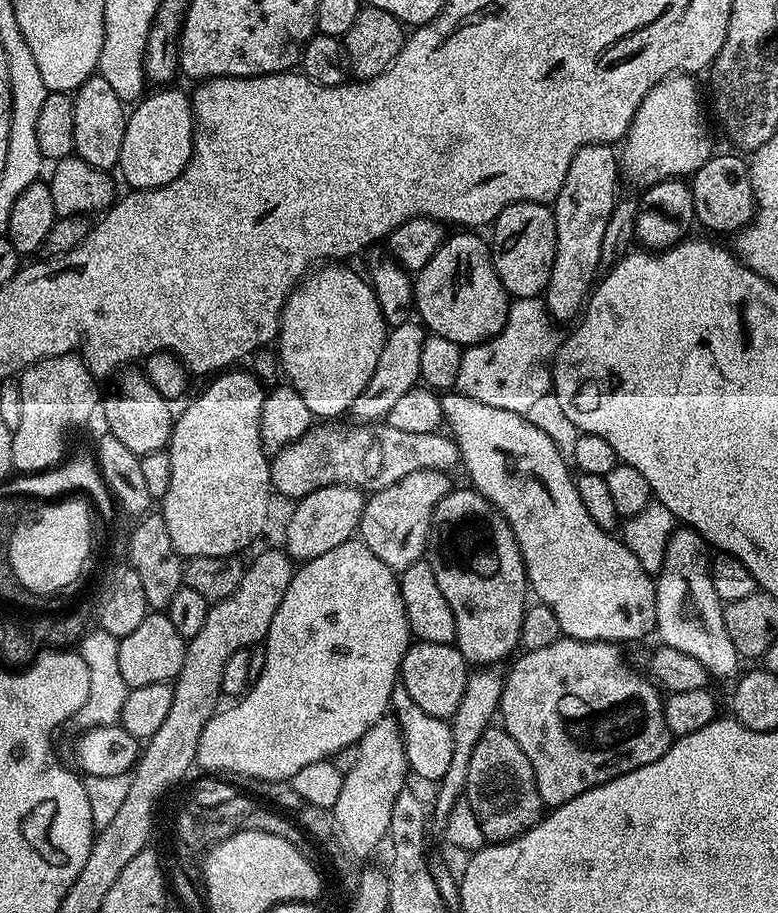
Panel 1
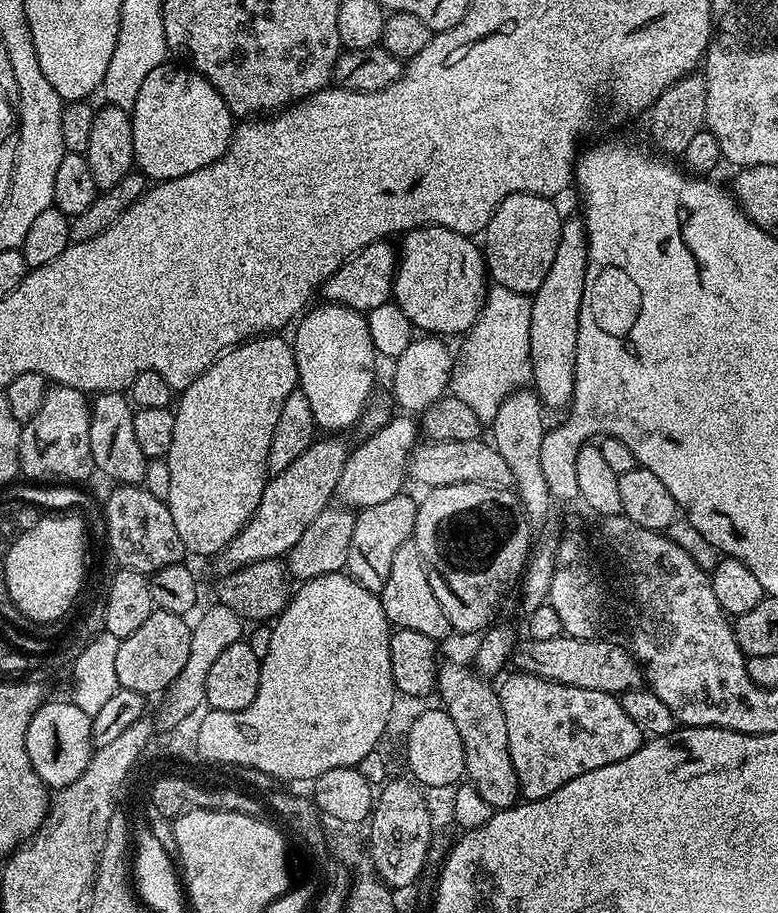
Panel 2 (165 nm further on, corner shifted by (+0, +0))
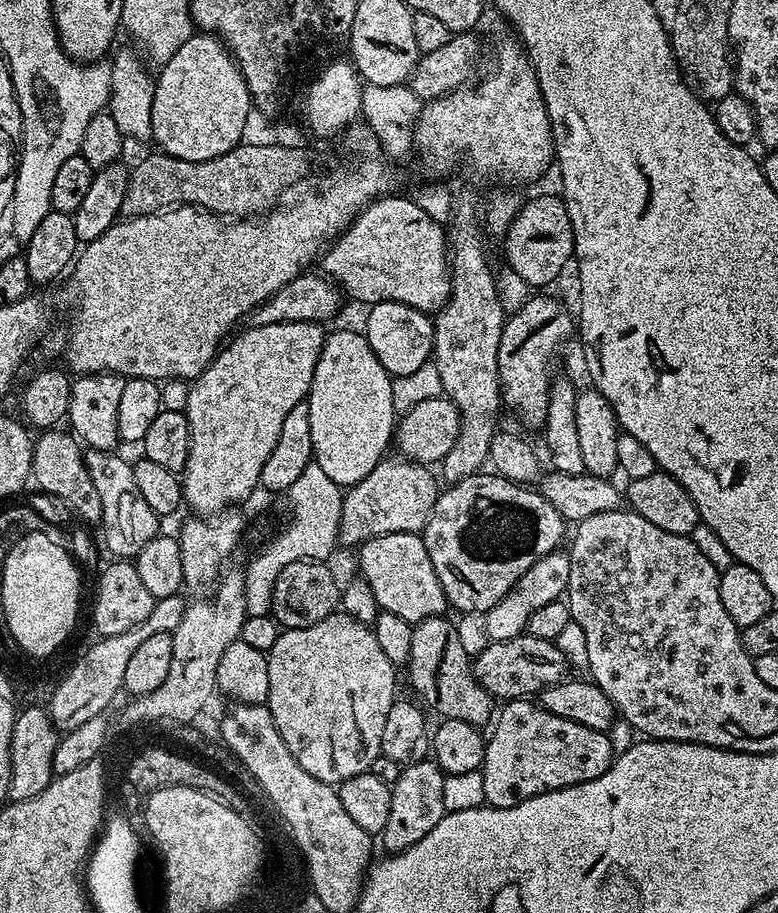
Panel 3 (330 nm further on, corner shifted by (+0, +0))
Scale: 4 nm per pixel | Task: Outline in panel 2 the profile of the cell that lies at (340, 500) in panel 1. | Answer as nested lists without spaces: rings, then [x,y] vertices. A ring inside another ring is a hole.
[[[393,415],[387,423],[365,435],[365,440],[356,449],[349,451],[335,493],[341,505],[359,510],[378,506],[378,502],[387,502],[389,498],[401,495],[404,476],[406,480],[410,472],[412,449],[418,443],[418,424],[412,421],[415,419],[411,415],[399,415]]]

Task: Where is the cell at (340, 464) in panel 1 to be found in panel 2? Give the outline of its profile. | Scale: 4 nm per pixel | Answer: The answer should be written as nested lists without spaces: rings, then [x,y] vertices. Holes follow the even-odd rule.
[[[484,438],[466,442],[433,440],[417,443],[410,457],[410,476],[418,483],[425,484],[423,487],[428,490],[455,484],[481,484],[491,488],[511,489],[514,484],[510,466],[506,466],[496,445]]]

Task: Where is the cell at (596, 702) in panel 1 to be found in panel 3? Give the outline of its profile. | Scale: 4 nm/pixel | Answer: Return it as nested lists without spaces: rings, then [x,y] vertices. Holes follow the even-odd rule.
[[[532,698],[511,699],[503,707],[505,708],[501,712],[499,709],[494,720],[496,729],[493,730],[492,736],[490,732],[490,739],[484,746],[482,765],[486,786],[484,798],[491,807],[518,806],[520,800],[531,796],[590,782],[598,778],[598,774],[606,774],[606,770],[612,765],[614,759],[612,737],[607,731],[596,726],[584,726],[570,718],[562,718],[558,714],[550,714],[550,710],[546,710]]]

